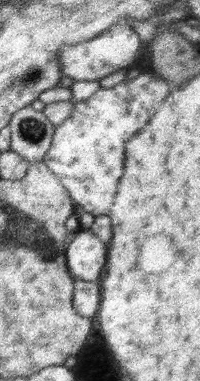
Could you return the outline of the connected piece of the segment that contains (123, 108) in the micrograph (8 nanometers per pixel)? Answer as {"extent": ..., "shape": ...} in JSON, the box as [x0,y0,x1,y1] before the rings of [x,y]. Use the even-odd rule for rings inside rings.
{"extent":[43,74,173,215],"shape":[[[139,74],[132,79],[124,79],[111,88],[99,86],[97,91],[84,101],[75,101],[74,108],[63,123],[59,124],[54,137],[54,144],[50,152],[43,159],[45,166],[53,171],[54,175],[65,186],[71,200],[75,205],[80,205],[85,212],[98,215],[107,215],[107,211],[113,203],[113,195],[117,191],[117,181],[123,175],[123,157],[125,157],[125,143],[129,137],[133,137],[135,131],[139,131],[149,121],[149,109],[159,105],[167,93],[171,93],[173,87],[167,85],[163,78],[153,74]]]}

